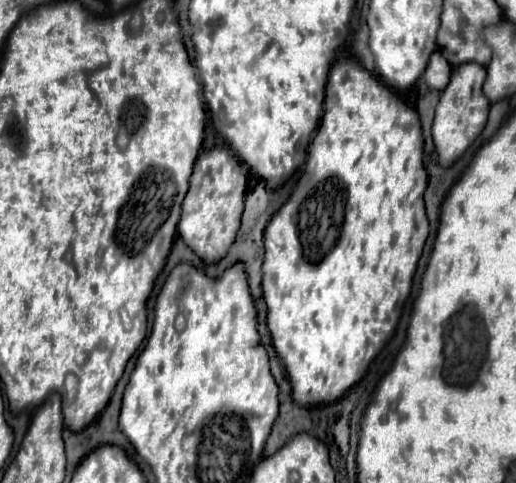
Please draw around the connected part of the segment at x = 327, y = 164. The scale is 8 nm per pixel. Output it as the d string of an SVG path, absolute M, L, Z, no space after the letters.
M345 57L333 63L327 79L325 89L325 103L323 103L323 117L315 131L315 137L307 149L305 169L287 199L287 203L273 215L269 227L265 227L265 263L263 263L263 299L267 305L267 323L271 331L273 345L285 363L293 399L299 405L317 405L317 403L331 403L343 397L367 371L373 357L381 351L381 347L391 339L395 325L401 315L401 305L411 291L411 279L421 257L421 249L425 237L429 233L429 221L425 215L423 205L423 191L427 187L427 171L423 167L423 137L421 137L421 123L417 111L413 111L395 91L383 87L365 67L361 67L357 57Z

